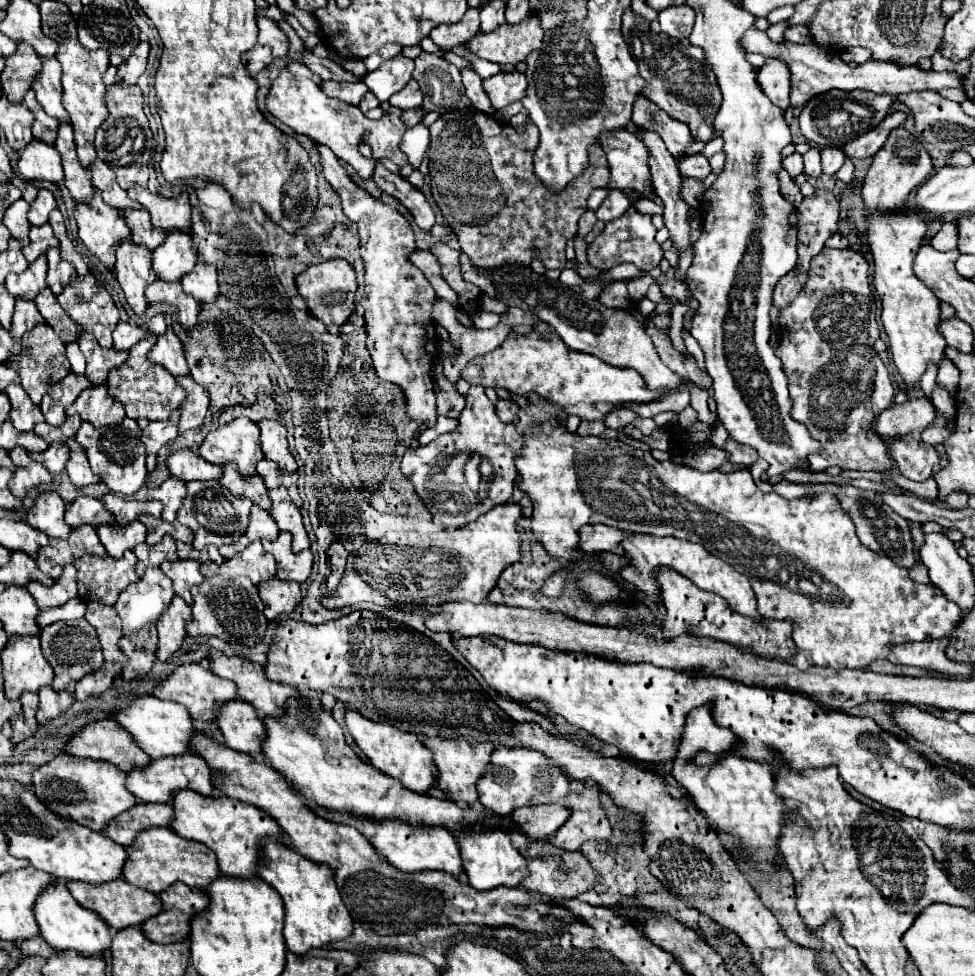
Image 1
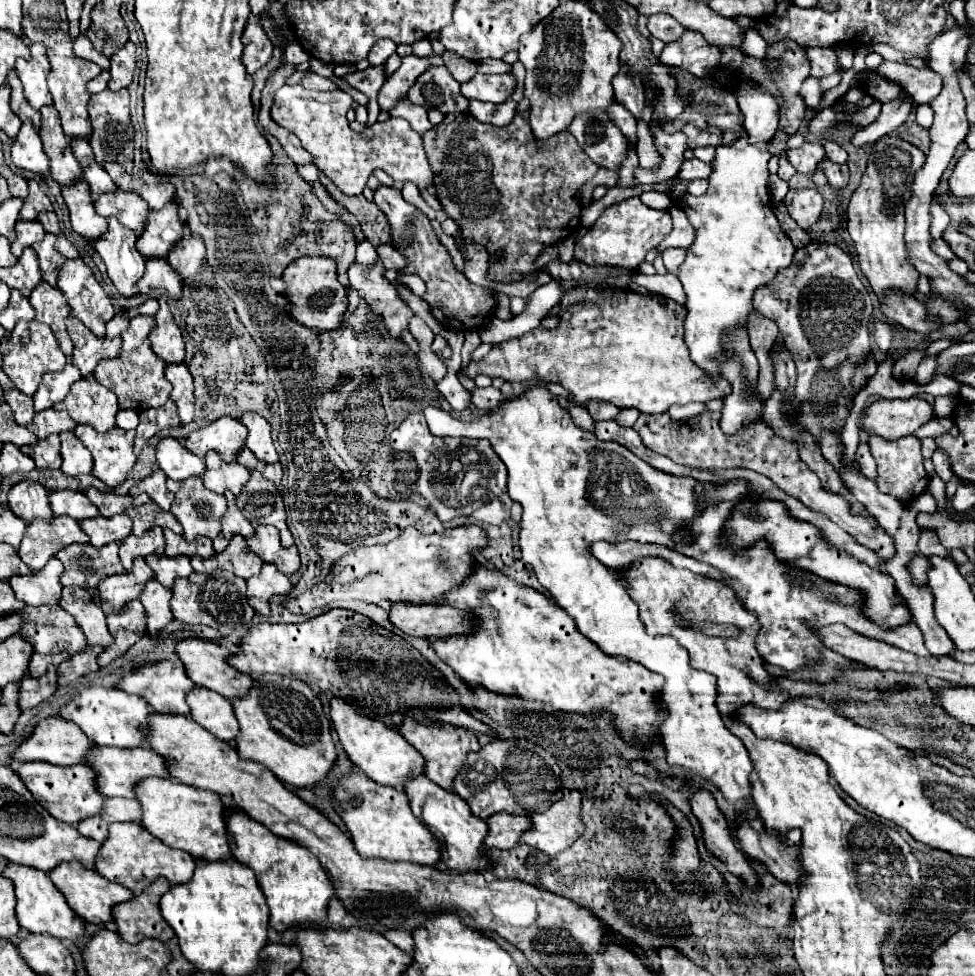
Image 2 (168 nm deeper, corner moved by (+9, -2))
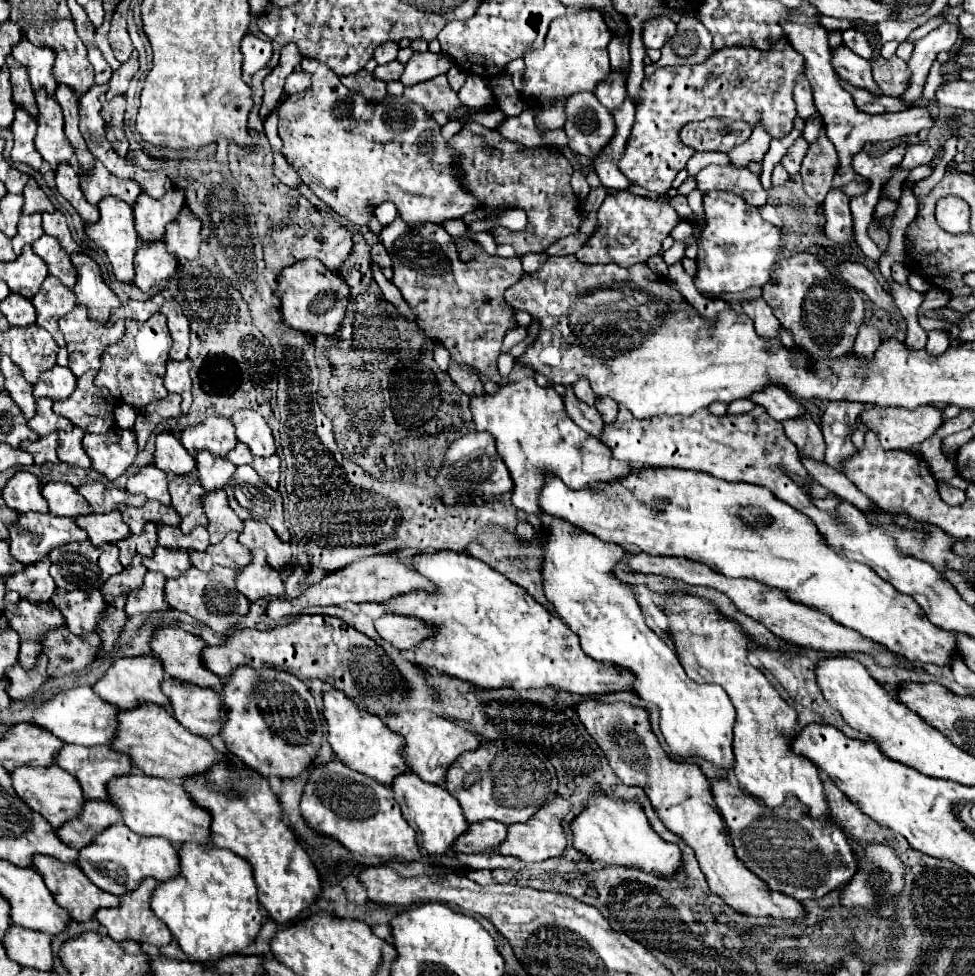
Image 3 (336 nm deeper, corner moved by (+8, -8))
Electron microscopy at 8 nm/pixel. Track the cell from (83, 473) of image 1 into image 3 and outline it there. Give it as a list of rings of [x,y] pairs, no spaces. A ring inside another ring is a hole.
[[[73,428],[71,432],[59,432],[59,460],[69,464],[69,466],[77,466],[83,470],[91,468],[91,460],[87,458],[81,440],[83,440],[83,430],[81,428]]]

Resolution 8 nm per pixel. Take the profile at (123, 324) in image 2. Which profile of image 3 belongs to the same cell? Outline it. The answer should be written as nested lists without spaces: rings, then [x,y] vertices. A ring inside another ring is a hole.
[[[155,294],[153,298],[149,298],[149,300],[145,300],[145,302],[133,302],[133,300],[129,300],[127,304],[123,304],[119,310],[115,310],[115,314],[111,316],[111,322],[113,322],[113,318],[123,318],[123,320],[137,320],[137,322],[145,322],[147,318],[151,318],[155,312],[159,312],[159,308],[163,306],[163,296],[161,294]]]

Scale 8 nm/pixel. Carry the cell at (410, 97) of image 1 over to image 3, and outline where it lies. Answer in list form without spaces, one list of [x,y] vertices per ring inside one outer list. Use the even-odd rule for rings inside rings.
[[[415,52],[411,56],[411,60],[405,64],[405,70],[399,78],[399,82],[403,86],[413,86],[413,84],[419,84],[419,82],[425,82],[425,80],[431,80],[439,74],[447,74],[447,70],[453,66],[453,58],[439,52],[439,54],[433,54],[433,52]]]

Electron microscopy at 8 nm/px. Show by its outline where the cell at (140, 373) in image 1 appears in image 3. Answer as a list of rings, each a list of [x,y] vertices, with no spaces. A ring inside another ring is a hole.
[[[153,314],[147,322],[127,322],[127,332],[119,344],[107,346],[103,352],[101,370],[97,372],[95,384],[111,392],[117,402],[129,404],[133,408],[145,408],[167,396],[163,386],[165,364],[169,358],[171,336],[167,330],[167,320],[163,314]]]

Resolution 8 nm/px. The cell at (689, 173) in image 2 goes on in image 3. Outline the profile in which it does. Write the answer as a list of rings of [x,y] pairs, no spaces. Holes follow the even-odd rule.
[[[705,166],[697,176],[697,188],[701,192],[709,190],[729,190],[753,202],[753,206],[763,206],[767,202],[767,192],[763,190],[759,178],[747,168],[735,166]]]

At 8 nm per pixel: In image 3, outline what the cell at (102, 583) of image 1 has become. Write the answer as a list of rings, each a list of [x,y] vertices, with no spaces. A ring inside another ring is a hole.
[[[89,540],[71,542],[55,548],[49,554],[49,558],[51,558],[51,576],[59,590],[99,590],[109,576],[119,574],[123,570],[119,562],[119,548],[115,544],[91,546]]]

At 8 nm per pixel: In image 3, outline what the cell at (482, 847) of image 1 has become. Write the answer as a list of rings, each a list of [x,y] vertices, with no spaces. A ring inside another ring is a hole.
[[[405,772],[399,778],[395,778],[393,788],[403,788],[405,794],[405,802],[411,810],[413,822],[415,822],[415,830],[417,830],[417,842],[419,846],[433,858],[433,860],[441,860],[455,844],[455,840],[467,832],[469,822],[463,816],[463,808],[459,806],[459,802],[443,788],[443,786],[435,786],[435,784],[427,784],[423,782],[419,776]]]

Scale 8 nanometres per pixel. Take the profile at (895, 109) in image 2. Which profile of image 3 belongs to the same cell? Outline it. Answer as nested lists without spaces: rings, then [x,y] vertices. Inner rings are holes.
[[[943,22],[939,28],[929,32],[925,38],[915,42],[913,56],[907,62],[911,76],[909,76],[905,92],[899,96],[903,104],[913,106],[919,102],[927,74],[929,74],[929,68],[935,62],[937,54],[941,50],[951,50],[957,44],[957,40],[959,40],[959,28],[955,24]]]

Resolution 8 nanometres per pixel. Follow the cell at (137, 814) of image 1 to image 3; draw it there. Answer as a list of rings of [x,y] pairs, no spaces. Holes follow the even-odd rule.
[[[87,800],[87,806],[83,806],[83,818],[75,818],[75,822],[67,822],[67,826],[57,828],[57,834],[59,838],[63,838],[63,842],[69,842],[69,846],[81,850],[87,844],[91,844],[97,834],[101,834],[117,822],[123,822],[123,818],[113,802]]]

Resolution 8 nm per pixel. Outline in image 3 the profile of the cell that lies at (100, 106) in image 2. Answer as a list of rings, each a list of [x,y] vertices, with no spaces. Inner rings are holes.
[[[123,95],[116,96],[111,101],[104,101],[101,114],[105,121],[105,136],[113,144],[117,156],[125,158],[129,152],[129,142],[123,130],[126,100]]]

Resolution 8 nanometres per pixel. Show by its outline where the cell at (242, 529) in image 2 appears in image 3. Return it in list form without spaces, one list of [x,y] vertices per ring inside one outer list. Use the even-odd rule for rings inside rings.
[[[215,490],[209,492],[203,498],[203,508],[205,514],[209,518],[209,536],[211,536],[211,544],[219,544],[227,532],[235,530],[235,532],[243,532],[243,522],[237,518],[237,514],[231,510],[229,502],[227,502],[227,494],[225,490]]]

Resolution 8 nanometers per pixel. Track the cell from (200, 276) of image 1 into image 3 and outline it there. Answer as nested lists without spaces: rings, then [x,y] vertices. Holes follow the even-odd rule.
[[[185,206],[179,218],[167,226],[163,240],[167,244],[167,252],[173,254],[179,262],[195,260],[201,246],[201,222]]]

